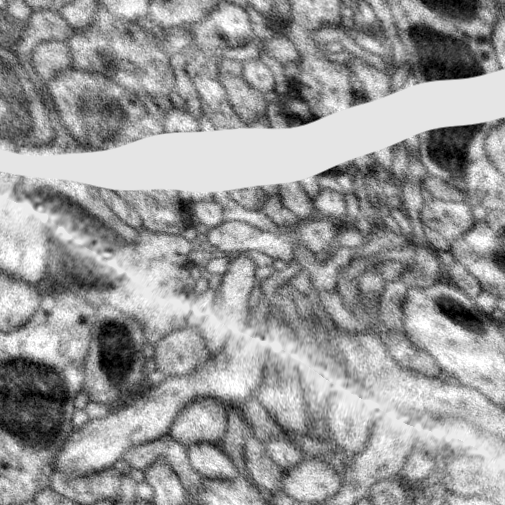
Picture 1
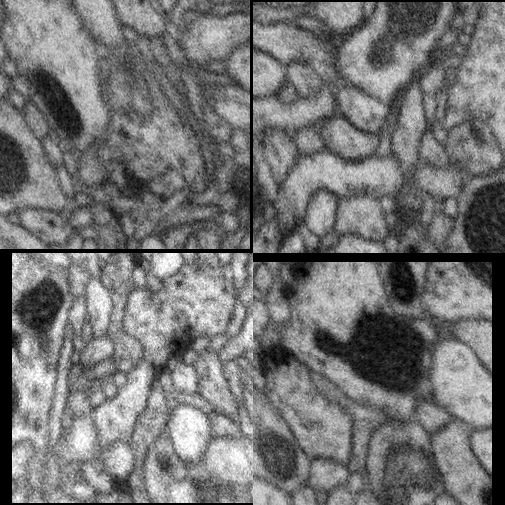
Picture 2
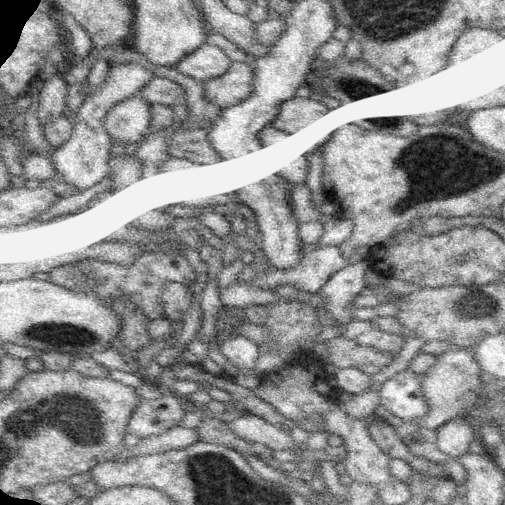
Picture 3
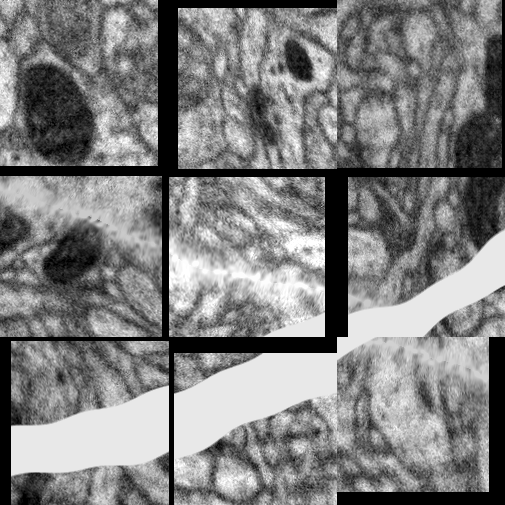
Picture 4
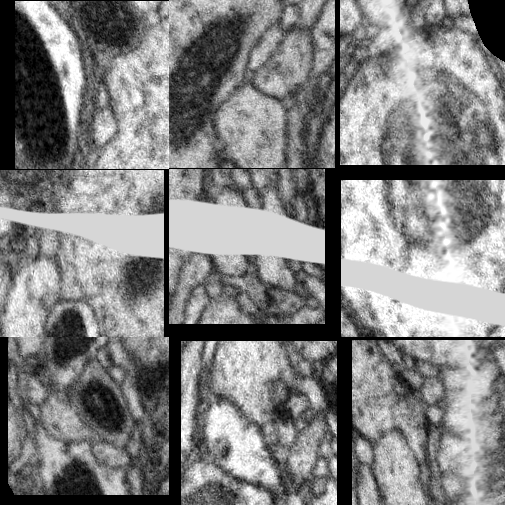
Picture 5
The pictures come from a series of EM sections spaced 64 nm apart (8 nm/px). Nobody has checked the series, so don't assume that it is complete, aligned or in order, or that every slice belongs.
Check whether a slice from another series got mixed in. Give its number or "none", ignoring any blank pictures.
5

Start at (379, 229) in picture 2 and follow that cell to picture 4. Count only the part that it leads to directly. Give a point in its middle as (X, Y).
(139, 287)

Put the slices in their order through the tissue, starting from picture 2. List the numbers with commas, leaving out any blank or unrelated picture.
2, 3, 1, 4

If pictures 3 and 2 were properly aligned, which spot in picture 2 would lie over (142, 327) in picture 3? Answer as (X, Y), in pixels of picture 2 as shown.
(124, 169)

